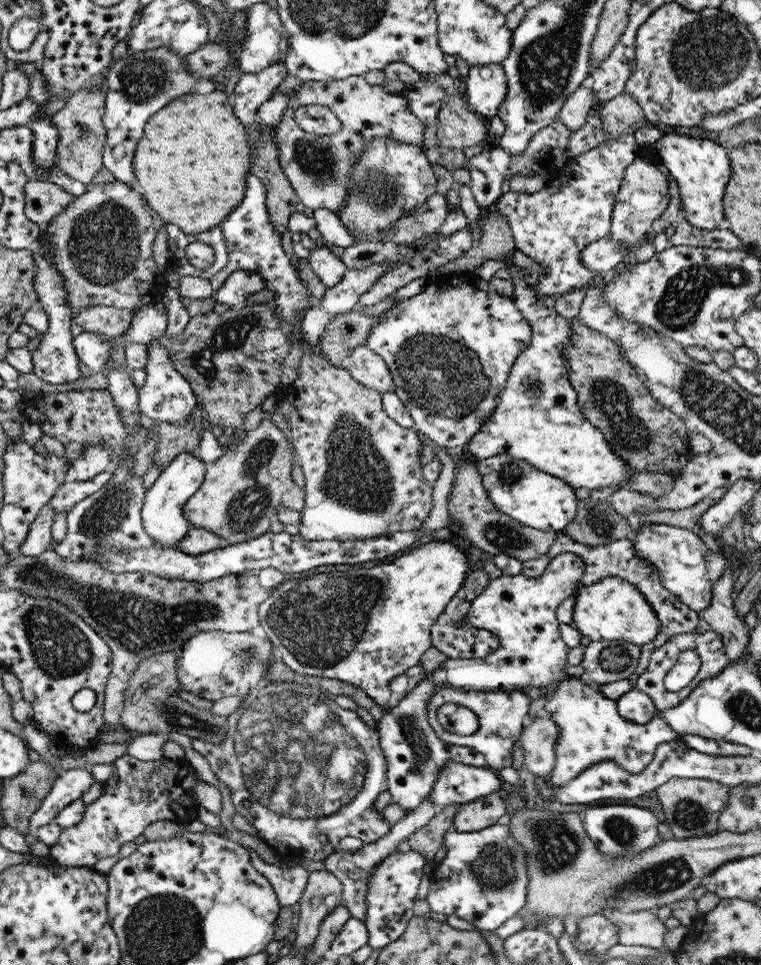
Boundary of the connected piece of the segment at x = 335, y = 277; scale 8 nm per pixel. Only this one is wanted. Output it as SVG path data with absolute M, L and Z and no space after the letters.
M328 245L316 247L310 253L310 266L326 289L333 288L342 281L348 269Z

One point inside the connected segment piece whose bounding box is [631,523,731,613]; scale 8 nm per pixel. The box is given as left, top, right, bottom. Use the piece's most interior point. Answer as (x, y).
(687, 568)

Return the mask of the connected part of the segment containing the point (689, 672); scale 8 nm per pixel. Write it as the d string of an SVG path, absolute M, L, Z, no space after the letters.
M694 649L684 650L676 663L668 668L664 676L664 687L667 691L676 692L688 686L697 675L701 665L699 654Z

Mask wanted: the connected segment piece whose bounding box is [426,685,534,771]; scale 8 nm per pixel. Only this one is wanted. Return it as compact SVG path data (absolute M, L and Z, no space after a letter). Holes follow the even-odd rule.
M436 685L436 689L432 691L432 695L428 699L428 705L426 705L426 710L428 710L427 719L436 737L452 745L474 748L479 754L484 756L487 768L498 771L504 767L512 767L512 749L524 726L526 726L529 718L530 703L533 699L534 693L524 689L512 691L466 691L464 689L444 687L444 685L438 687ZM444 703L456 703L474 711L474 714L478 716L479 730L471 736L457 736L447 732L441 725L436 723L438 709Z

